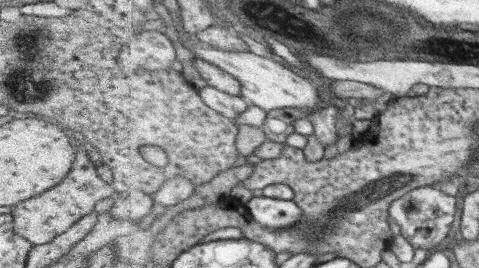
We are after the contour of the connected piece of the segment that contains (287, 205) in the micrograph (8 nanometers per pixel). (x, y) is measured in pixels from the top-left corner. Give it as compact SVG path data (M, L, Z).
M263 195L253 197L246 207L263 227L273 228L273 231L295 227L305 217L305 211L295 200L280 200Z

